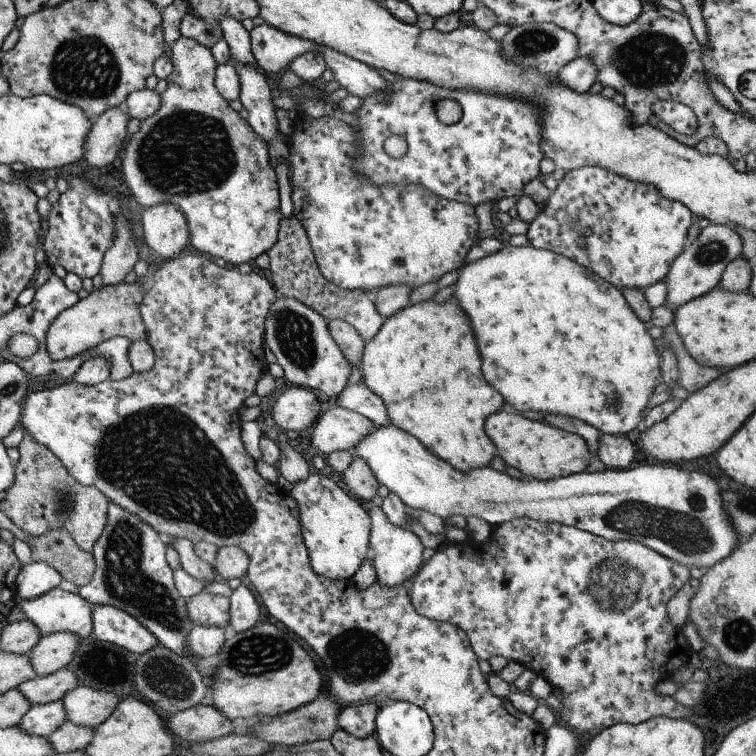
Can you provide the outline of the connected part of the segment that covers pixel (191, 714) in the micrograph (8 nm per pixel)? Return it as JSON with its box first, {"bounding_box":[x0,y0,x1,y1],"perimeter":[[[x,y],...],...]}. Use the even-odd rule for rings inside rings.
{"bounding_box":[166,703,232,743],"perimeter":[[[200,703],[184,712],[176,712],[166,722],[168,730],[174,736],[190,743],[210,742],[232,734],[232,720],[228,720],[207,703]]]}

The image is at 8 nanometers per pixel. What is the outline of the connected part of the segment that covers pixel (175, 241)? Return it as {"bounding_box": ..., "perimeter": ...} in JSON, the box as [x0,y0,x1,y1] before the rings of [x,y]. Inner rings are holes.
{"bounding_box":[142,204,191,260],"perimeter":[[[156,204],[142,213],[144,245],[170,260],[191,243],[186,216],[174,204]]]}

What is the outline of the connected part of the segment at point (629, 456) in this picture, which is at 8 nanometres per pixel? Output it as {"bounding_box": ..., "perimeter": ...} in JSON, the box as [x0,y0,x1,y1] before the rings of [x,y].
{"bounding_box":[595,433,636,470],"perimeter":[[[603,433],[595,457],[604,462],[606,468],[624,470],[636,458],[636,446],[631,436],[616,436]]]}

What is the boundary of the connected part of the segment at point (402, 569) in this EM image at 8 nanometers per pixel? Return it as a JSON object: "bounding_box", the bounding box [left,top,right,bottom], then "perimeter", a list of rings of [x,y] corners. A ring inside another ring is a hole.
{"bounding_box":[357,498,425,590],"perimeter":[[[357,498],[363,507],[368,511],[371,518],[371,533],[370,533],[370,553],[369,557],[374,562],[374,570],[376,570],[376,580],[384,586],[388,586],[393,590],[402,582],[406,582],[410,576],[413,576],[420,570],[420,567],[425,562],[422,556],[424,545],[418,535],[402,526],[392,524],[384,512],[382,506],[376,506],[371,500],[360,500]]]}

